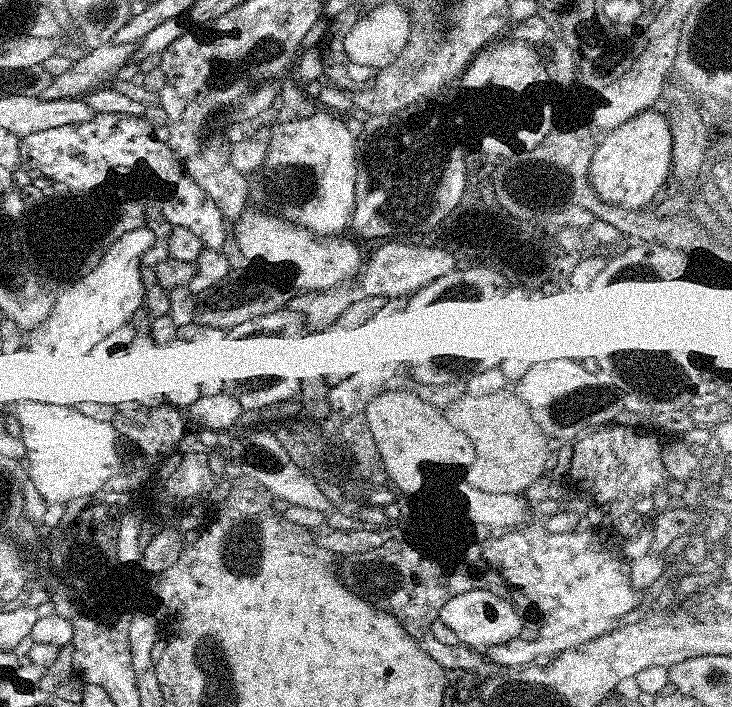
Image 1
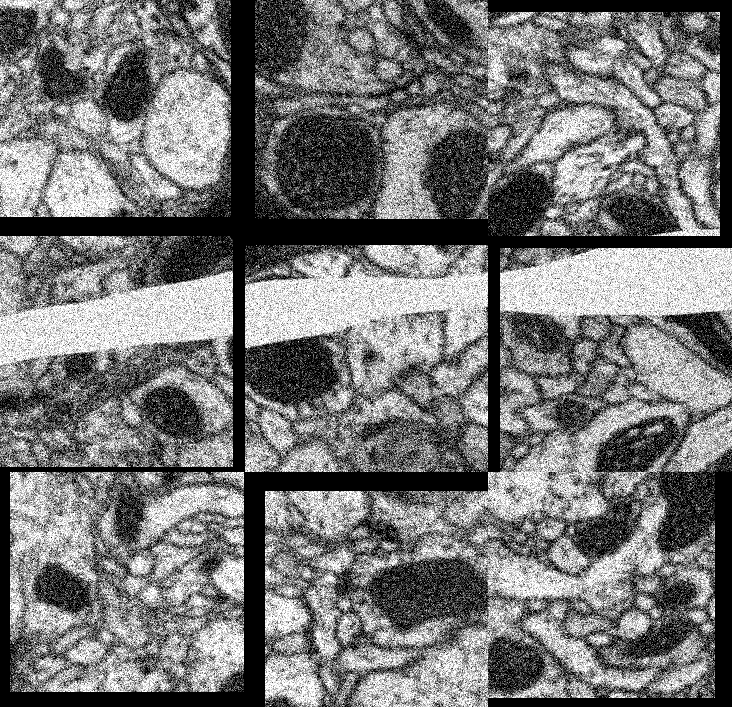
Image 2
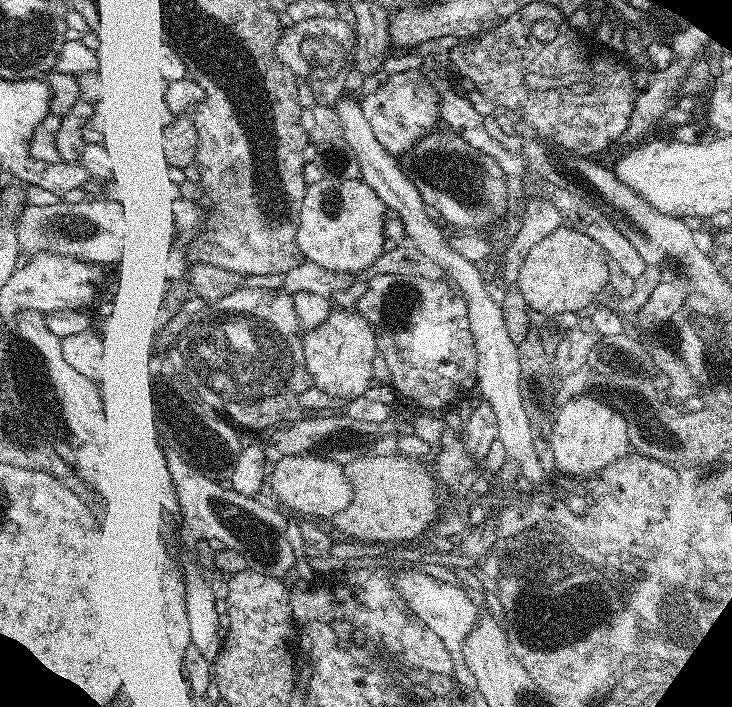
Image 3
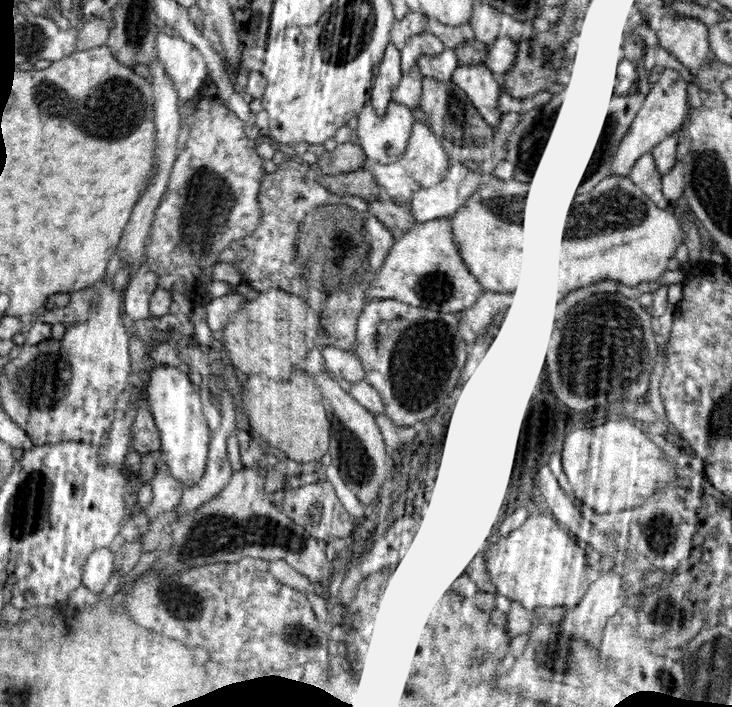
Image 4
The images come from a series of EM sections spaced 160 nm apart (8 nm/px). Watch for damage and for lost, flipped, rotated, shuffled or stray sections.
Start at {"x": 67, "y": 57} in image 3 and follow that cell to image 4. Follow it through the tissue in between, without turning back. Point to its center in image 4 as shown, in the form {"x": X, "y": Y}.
{"x": 488, "y": 24}

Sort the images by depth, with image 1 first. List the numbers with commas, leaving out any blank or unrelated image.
1, 2, 4, 3

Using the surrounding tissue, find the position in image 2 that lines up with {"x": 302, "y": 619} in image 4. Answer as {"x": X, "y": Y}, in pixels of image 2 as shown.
{"x": 21, "y": 459}

